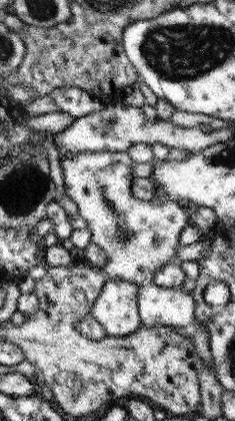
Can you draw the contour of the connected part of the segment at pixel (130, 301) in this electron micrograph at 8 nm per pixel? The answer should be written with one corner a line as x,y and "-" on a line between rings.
107,279
99,297
93,304
91,314
105,329
106,336
125,337
142,327
137,305
139,286
123,279

